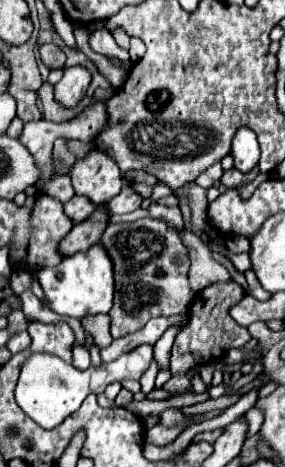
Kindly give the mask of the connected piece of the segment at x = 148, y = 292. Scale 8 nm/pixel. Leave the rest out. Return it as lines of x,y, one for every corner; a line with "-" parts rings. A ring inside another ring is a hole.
153,218
111,222
101,236
101,244
115,264
115,302
109,312
113,338
137,332
151,318
189,312
193,300
189,284
191,260
175,228
-
143,258
147,260
143,262

